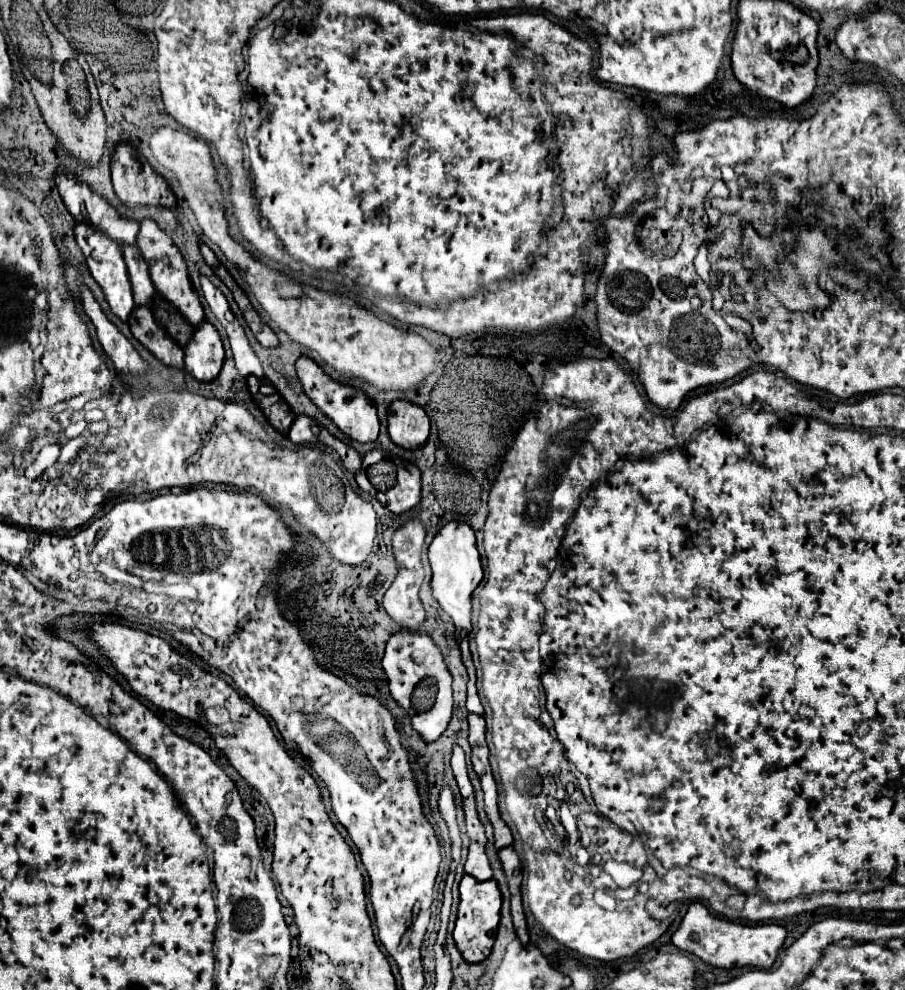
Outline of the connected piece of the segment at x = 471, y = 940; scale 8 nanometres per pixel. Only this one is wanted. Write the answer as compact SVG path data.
M471 875L463 877L463 881L459 885L459 891L461 891L461 903L459 903L459 913L457 913L453 939L455 939L457 949L461 951L465 961L481 963L483 959L489 957L491 947L495 943L497 925L499 925L499 919L501 919L501 891L499 891L495 879L477 881Z

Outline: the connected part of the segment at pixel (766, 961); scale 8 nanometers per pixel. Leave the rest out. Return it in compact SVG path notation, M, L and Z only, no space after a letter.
M691 903L671 941L677 949L697 955L701 961L705 961L711 967L729 969L733 965L741 965L741 967L769 969L777 959L777 953L785 941L785 935L787 933L781 925L775 925L775 923L741 925L741 923L733 923L733 921L711 915L709 909L703 907L701 903Z

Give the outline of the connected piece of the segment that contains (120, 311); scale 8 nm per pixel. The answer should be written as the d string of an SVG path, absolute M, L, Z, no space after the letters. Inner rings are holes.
M75 223L73 233L75 233L75 239L77 239L79 247L81 247L83 253L85 253L87 267L89 267L93 279L101 285L101 289L103 289L103 293L105 293L105 297L107 297L107 303L111 305L113 313L115 313L119 319L127 321L131 309L135 307L135 301L133 301L133 293L131 293L129 275L127 275L127 269L125 269L121 245L115 245L115 241L111 241L111 237L107 237L103 231L99 231L99 229L95 229L93 225L87 225L87 223Z

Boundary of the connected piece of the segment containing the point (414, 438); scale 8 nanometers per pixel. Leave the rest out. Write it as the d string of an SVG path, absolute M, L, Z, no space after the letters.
M393 401L387 409L389 435L403 449L417 449L429 437L429 417L423 407L411 401Z

